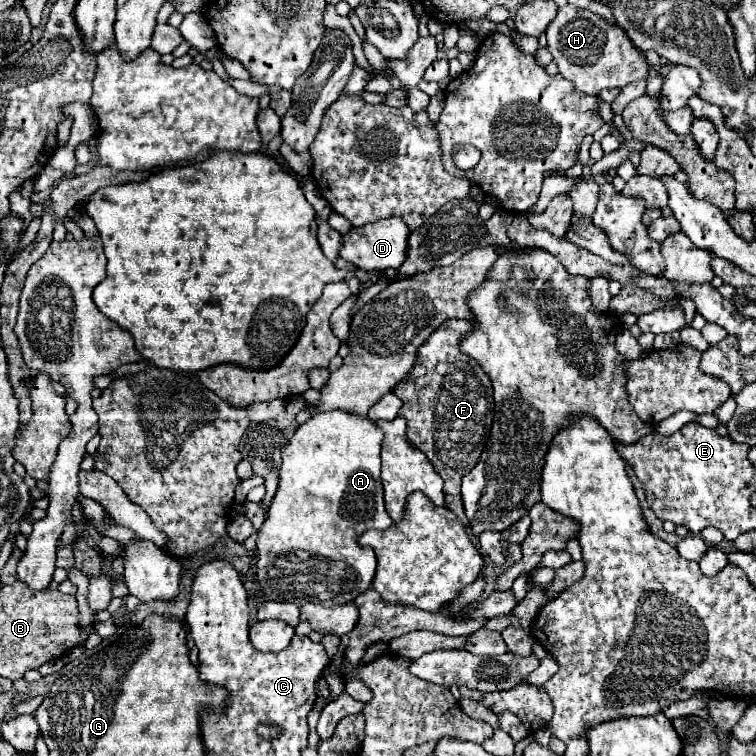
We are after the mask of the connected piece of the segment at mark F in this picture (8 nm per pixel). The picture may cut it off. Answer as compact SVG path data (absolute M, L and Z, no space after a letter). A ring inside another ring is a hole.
M445 321L419 347L413 371L393 389L403 401L399 417L407 421L407 439L429 457L445 481L443 491L447 495L457 495L461 477L477 465L493 421L491 381L483 369L459 349L461 339L473 329L475 321ZM445 391L449 391L449 395L445 395Z

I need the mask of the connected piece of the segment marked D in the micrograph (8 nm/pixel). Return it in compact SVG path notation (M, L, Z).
M389 217L375 223L367 223L359 229L353 227L347 235L343 235L343 247L339 253L345 261L353 263L357 269L365 273L381 273L403 265L403 259L407 259L407 239L409 239L407 225L399 217Z

